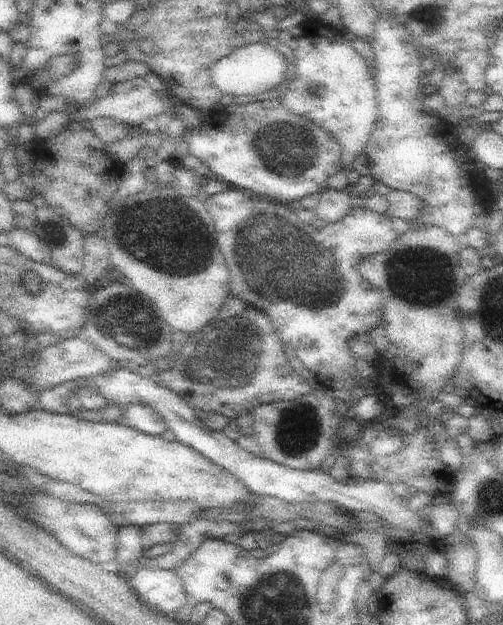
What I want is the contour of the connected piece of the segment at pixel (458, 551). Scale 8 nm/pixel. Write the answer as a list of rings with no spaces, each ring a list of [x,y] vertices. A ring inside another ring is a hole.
[[[455,531],[449,538],[445,539],[448,542],[448,547],[445,548],[445,557],[449,561],[449,575],[448,578],[451,582],[455,582],[463,592],[470,593],[475,588],[475,574],[476,566],[478,564],[477,548],[475,542],[463,531]]]

